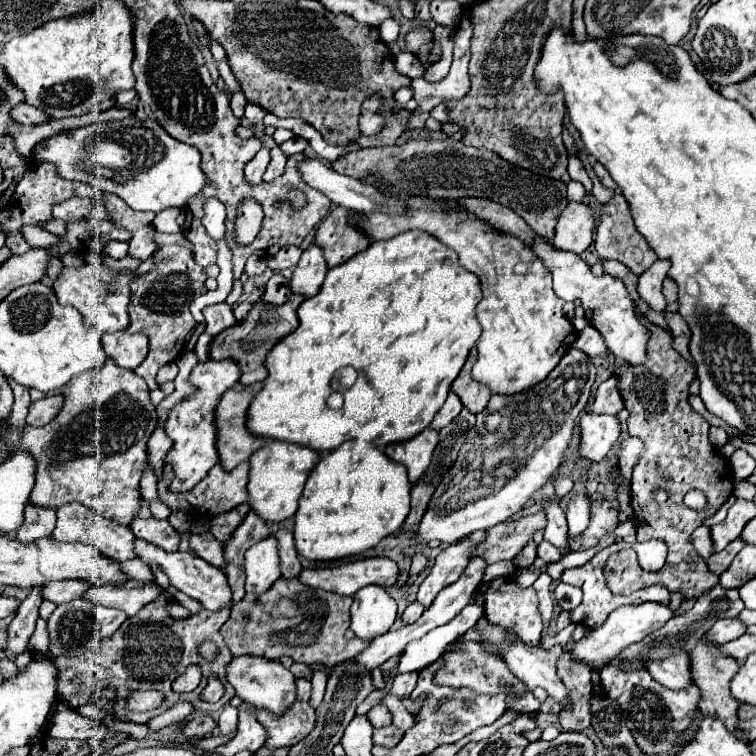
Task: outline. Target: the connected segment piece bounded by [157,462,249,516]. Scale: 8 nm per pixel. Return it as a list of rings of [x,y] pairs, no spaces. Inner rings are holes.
[[[243,462],[239,464],[235,470],[227,472],[223,470],[221,464],[217,464],[213,470],[209,470],[209,474],[195,486],[195,490],[187,490],[187,492],[171,492],[169,490],[169,484],[173,480],[172,466],[165,464],[165,472],[167,476],[163,476],[163,480],[159,480],[157,488],[159,488],[159,496],[163,496],[163,502],[167,502],[167,506],[171,510],[185,510],[193,516],[197,514],[209,514],[209,516],[215,516],[215,514],[221,514],[223,510],[231,510],[231,506],[237,506],[237,504],[243,504],[247,502],[247,482],[249,482],[249,462]]]

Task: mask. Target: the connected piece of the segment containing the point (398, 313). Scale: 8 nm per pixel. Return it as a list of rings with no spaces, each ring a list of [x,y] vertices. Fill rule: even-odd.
[[[407,230],[393,238],[371,242],[367,250],[329,268],[321,290],[301,302],[297,310],[297,330],[281,338],[275,350],[267,354],[269,376],[247,412],[247,426],[251,426],[253,434],[313,446],[317,452],[333,450],[345,440],[363,434],[373,436],[379,448],[413,438],[431,424],[443,406],[453,380],[481,334],[481,326],[475,318],[479,300],[479,276],[465,270],[457,254],[437,242],[435,236],[421,236],[421,230]],[[343,366],[353,366],[359,376],[355,384],[343,392],[343,408],[333,410],[327,406],[327,398],[333,394],[331,378]]]

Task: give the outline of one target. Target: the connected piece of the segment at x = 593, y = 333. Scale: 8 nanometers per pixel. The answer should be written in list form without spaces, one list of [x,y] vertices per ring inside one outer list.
[[[589,324],[578,333],[573,346],[585,352],[590,358],[607,357],[610,354],[601,333],[597,332],[595,328],[591,328]]]

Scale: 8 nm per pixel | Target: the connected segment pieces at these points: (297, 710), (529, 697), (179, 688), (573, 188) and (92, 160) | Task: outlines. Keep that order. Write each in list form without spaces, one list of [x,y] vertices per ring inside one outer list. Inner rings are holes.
[[[296,701],[291,710],[277,718],[271,710],[265,708],[255,708],[249,706],[257,720],[267,726],[267,732],[275,736],[275,740],[267,740],[265,746],[269,748],[289,748],[303,740],[315,726],[315,710],[309,706],[308,702]]]
[[[523,694],[523,696],[515,698],[515,706],[509,706],[509,708],[517,710],[517,712],[537,712],[539,706],[541,706],[541,702],[533,694]]]
[[[191,664],[183,676],[175,678],[173,682],[173,690],[175,692],[189,692],[189,690],[195,690],[197,684],[201,680],[201,668],[197,664]]]
[[[571,180],[567,184],[567,199],[569,202],[581,202],[585,196],[586,191],[581,183]]]
[[[135,116],[117,120],[117,122],[101,122],[71,130],[69,134],[55,134],[47,140],[45,150],[33,148],[35,162],[53,162],[63,178],[81,180],[91,184],[97,192],[111,192],[125,200],[133,210],[141,212],[163,212],[167,208],[185,208],[187,202],[197,196],[207,186],[207,176],[201,170],[201,152],[195,146],[183,144],[171,138],[157,122],[137,120]]]

